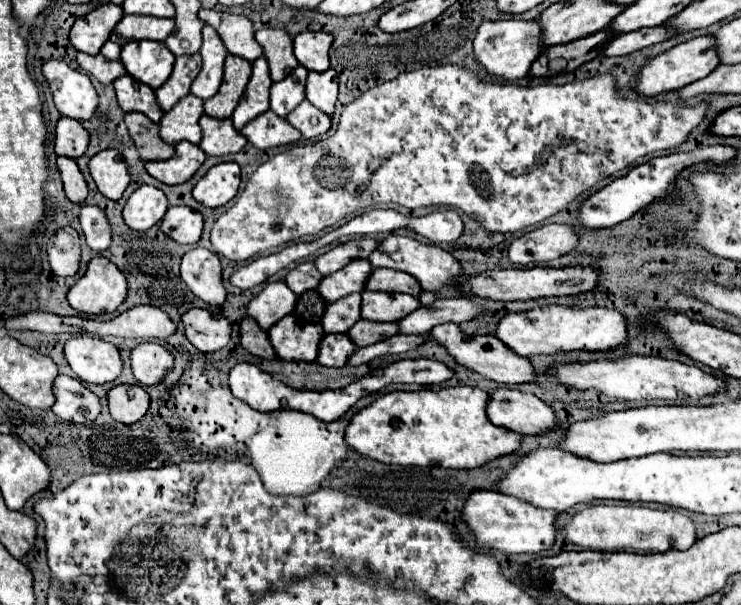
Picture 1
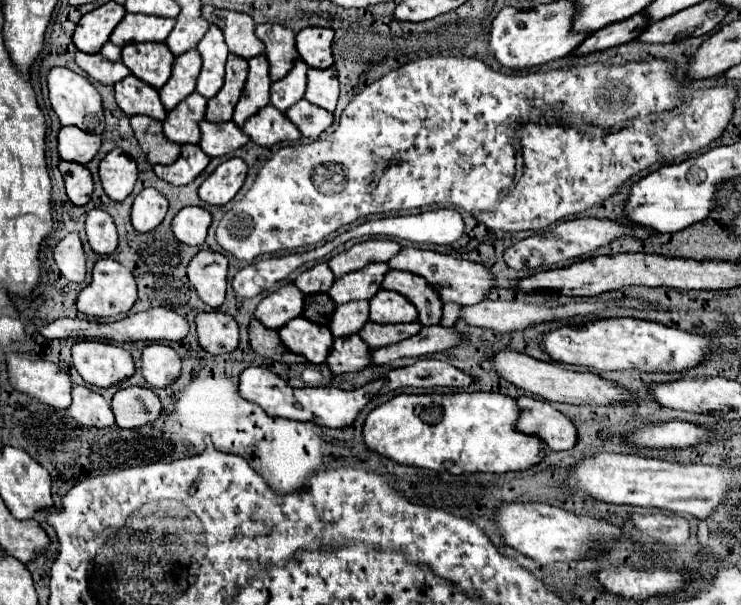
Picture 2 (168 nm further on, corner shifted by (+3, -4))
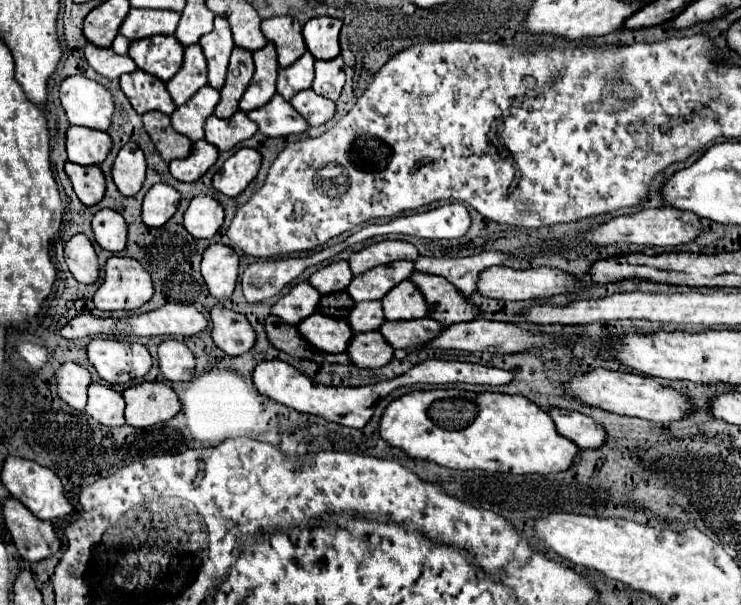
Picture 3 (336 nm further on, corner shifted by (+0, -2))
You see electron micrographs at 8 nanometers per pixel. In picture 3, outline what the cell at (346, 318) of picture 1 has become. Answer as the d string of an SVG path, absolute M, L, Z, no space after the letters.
M381 301L355 303L355 307L351 309L351 313L347 317L347 323L353 333L375 331L375 329L379 329L379 325L383 321L385 321L385 317L383 317L383 309L381 309Z

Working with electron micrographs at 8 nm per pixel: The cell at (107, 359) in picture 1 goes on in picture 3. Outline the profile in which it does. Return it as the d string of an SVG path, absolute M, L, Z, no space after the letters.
M91 339L87 345L87 359L99 373L99 377L111 385L123 385L133 379L141 379L151 367L151 355L141 343L123 343L115 339Z

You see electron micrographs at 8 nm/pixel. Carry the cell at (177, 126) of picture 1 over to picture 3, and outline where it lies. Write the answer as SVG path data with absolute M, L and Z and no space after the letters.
M205 85L187 103L183 103L171 113L173 129L185 137L191 137L191 141L203 139L203 123L209 115L213 115L217 103L219 103L219 91Z

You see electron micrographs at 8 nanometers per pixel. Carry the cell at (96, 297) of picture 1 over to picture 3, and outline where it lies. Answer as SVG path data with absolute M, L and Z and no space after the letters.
M109 257L105 265L103 285L97 289L93 303L99 311L137 309L153 295L149 273L139 261L129 257Z

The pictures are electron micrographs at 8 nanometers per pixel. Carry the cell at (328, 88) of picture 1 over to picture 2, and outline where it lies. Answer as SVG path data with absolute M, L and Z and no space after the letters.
M336 67L328 69L310 69L308 71L308 87L304 95L310 103L334 111L338 101L338 77Z

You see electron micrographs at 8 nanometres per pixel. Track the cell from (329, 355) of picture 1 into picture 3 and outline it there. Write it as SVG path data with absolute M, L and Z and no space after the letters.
M377 331L355 333L347 347L347 355L359 369L377 369L393 359L391 345L387 345L383 335Z

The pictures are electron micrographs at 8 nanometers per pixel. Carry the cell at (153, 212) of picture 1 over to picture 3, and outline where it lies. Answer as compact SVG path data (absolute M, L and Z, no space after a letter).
M157 183L153 185L145 199L143 199L143 223L147 227L161 227L165 225L171 215L177 211L177 205L179 205L179 193L169 187L169 185L163 185L163 183Z

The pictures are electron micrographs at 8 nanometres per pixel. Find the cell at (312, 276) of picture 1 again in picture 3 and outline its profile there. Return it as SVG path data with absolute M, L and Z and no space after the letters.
M337 261L337 263L329 263L321 269L317 269L311 277L309 277L309 283L321 293L321 295L327 295L327 293L337 293L337 291L343 291L353 279L353 273L347 265L347 261Z

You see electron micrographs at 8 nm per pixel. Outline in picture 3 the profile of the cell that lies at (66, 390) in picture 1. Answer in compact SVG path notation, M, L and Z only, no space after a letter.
M97 383L89 385L89 401L85 413L91 415L95 421L109 427L125 425L123 409L125 409L125 401L121 393L113 391L107 385L97 385Z

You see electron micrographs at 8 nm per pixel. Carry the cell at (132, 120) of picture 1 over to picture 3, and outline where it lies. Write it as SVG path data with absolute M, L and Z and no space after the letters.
M149 111L143 115L143 125L163 161L169 163L173 159L185 159L189 155L191 141L171 127L169 115L159 111Z

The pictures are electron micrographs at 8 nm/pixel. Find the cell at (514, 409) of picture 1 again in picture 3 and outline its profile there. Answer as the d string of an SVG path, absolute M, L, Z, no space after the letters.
M551 407L549 415L555 421L559 435L573 441L579 449L595 449L597 445L603 445L605 433L595 421L591 421L591 417L559 407Z

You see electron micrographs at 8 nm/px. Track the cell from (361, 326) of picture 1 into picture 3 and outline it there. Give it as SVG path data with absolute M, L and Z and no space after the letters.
M423 317L423 319L411 319L411 321L395 321L395 323L385 321L379 327L379 333L385 337L385 341L393 349L411 351L415 347L425 345L433 337L437 337L441 329L443 325L433 321L431 317Z

